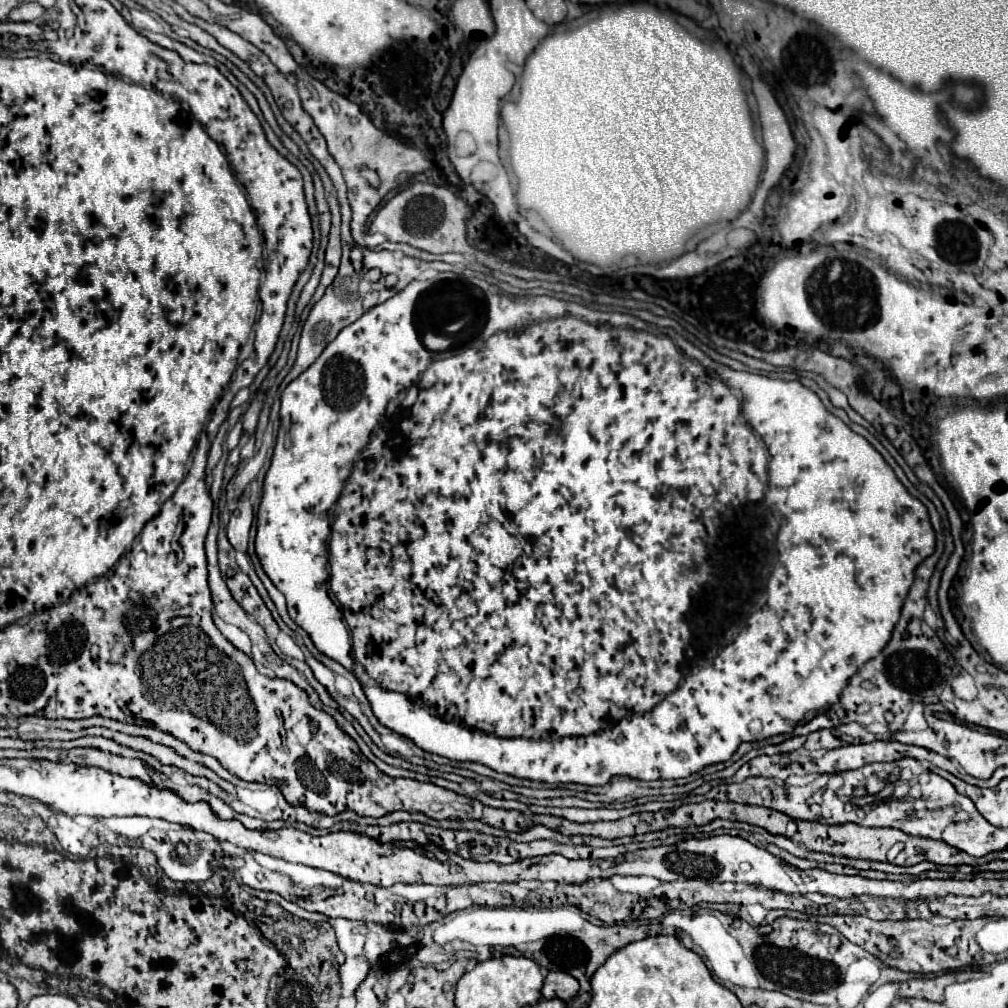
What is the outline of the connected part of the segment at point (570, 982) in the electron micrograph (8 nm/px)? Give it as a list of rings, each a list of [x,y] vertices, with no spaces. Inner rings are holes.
[[[550,971],[548,977],[544,979],[544,987],[542,987],[544,999],[568,1001],[576,993],[578,993],[578,981],[574,977],[570,977],[570,973]]]

